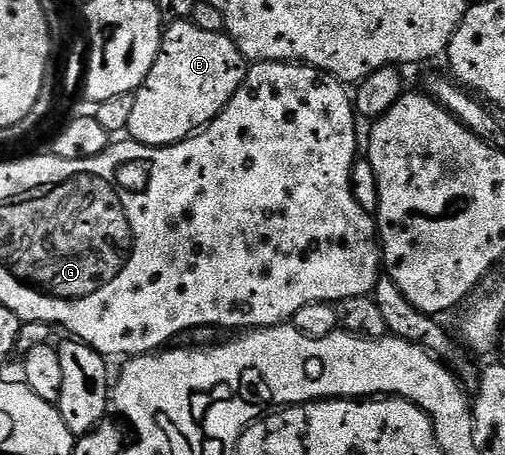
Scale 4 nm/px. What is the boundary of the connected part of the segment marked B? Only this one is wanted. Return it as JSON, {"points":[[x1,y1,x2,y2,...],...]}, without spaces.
{"points":[[189,19,170,22,163,30,163,42,153,63,153,71,149,71,145,83,134,92,133,115,129,118,126,136,154,149,181,143,208,125,229,104,247,77,248,68,247,58,226,32,201,31,201,27]]}

